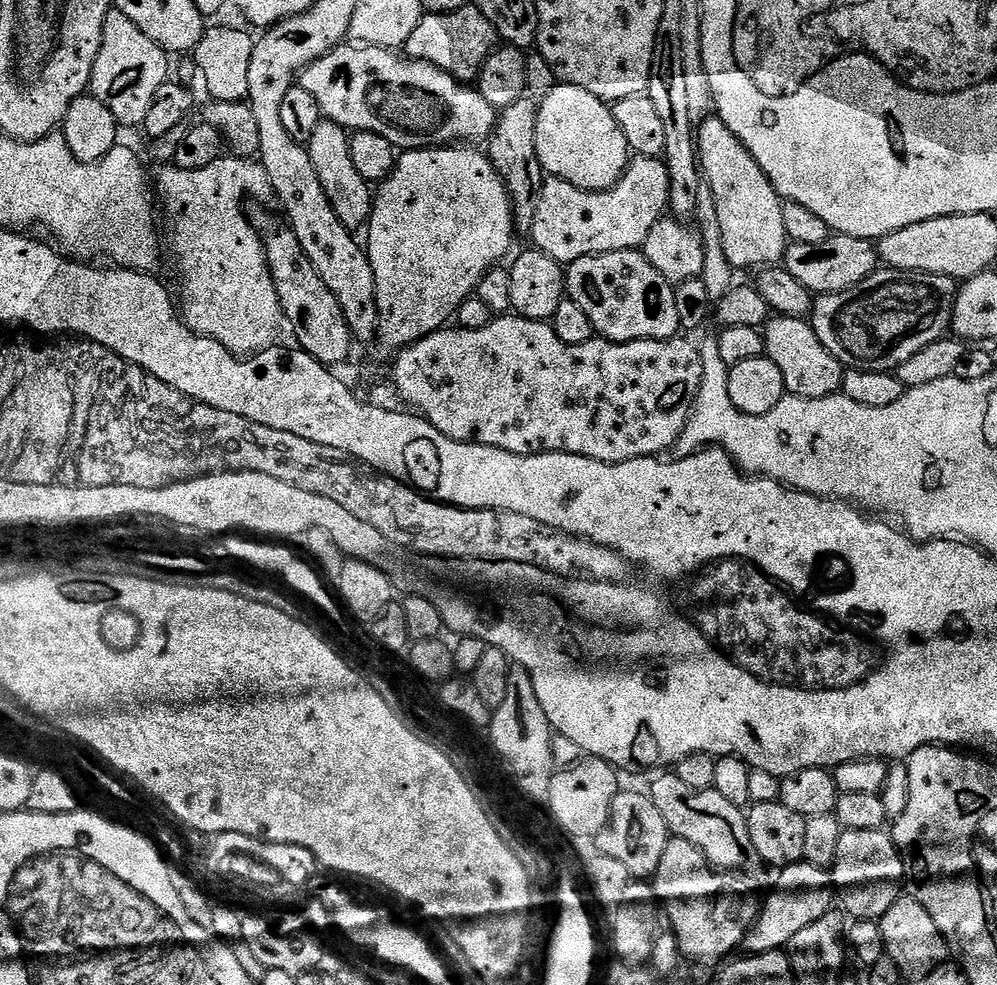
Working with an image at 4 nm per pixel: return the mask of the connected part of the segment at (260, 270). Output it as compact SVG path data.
M221 158L214 161L206 170L182 170L175 166L164 166L159 169L160 173L154 180L154 192L160 195L160 200L164 203L164 216L168 219L168 228L172 233L168 236L168 252L172 255L172 264L176 267L176 280L180 283L180 300L178 296L178 312L182 317L185 328L189 328L198 336L209 336L211 340L217 340L226 350L230 350L237 357L247 358L257 352L262 352L266 348L273 347L277 343L276 335L280 332L280 324L285 323L284 311L278 298L276 283L272 281L272 275L268 269L268 259L264 254L264 242L261 233L254 227L249 213L244 212L244 199L247 196L272 196L272 187L266 178L266 170L259 162L251 159L239 160L233 158Z

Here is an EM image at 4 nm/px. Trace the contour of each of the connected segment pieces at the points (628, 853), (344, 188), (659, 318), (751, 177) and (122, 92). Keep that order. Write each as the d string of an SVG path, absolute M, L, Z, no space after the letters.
M621 790L616 793L610 806L610 818L594 837L594 844L600 847L597 848L599 855L622 862L633 878L652 878L655 877L662 850L666 850L669 839L666 818L662 818L662 810L654 806L651 795Z
M327 118L321 119L318 130L306 145L310 154L310 162L314 162L314 171L318 174L318 182L322 182L322 190L326 198L330 198L330 206L334 206L334 214L338 214L338 222L349 230L363 229L372 216L374 192L370 185L358 174L354 162L350 159L350 136L340 124Z
M631 248L607 252L597 256L578 258L566 268L567 299L578 302L586 310L586 318L596 327L597 333L615 344L625 344L631 340L675 340L681 331L678 309L674 303L676 289L644 256L643 251Z
M715 114L709 115L707 120L698 125L698 131L694 136L694 147L703 183L712 191L714 206L718 210L718 226L722 226L722 250L726 252L726 258L732 269L759 270L765 266L779 265L790 243L786 226L782 226L784 204L771 182L762 174L762 168L758 166L758 162L754 162L754 158L742 146L740 140L730 134L730 128Z
M115 10L108 12L102 26L102 46L98 50L98 58L92 71L91 95L96 96L98 102L102 102L106 110L110 110L110 114L114 114L117 125L124 127L125 124L128 128L134 127L135 124L136 127L143 125L154 94L158 94L160 87L169 79L168 60L169 53L158 47L150 38L146 38L146 34L142 34L142 30L138 30L138 26L134 26L134 22L126 18L126 14Z

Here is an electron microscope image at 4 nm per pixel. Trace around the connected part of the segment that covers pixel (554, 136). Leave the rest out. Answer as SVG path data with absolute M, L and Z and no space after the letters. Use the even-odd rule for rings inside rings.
M559 82L552 87L550 94L543 96L536 109L536 149L538 162L548 176L556 176L587 192L604 192L608 188L615 188L624 177L630 159L626 137L622 130L618 130L611 107L605 101L594 98L590 90L582 90L582 86Z

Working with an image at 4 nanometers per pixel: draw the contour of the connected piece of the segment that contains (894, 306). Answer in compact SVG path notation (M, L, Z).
M893 268L872 272L858 286L841 292L826 292L815 297L810 313L810 323L818 334L822 346L845 369L861 368L867 372L895 373L902 362L914 358L918 350L930 346L930 342L945 339L952 324L952 311L958 291L957 281L949 276L925 272L896 272Z

